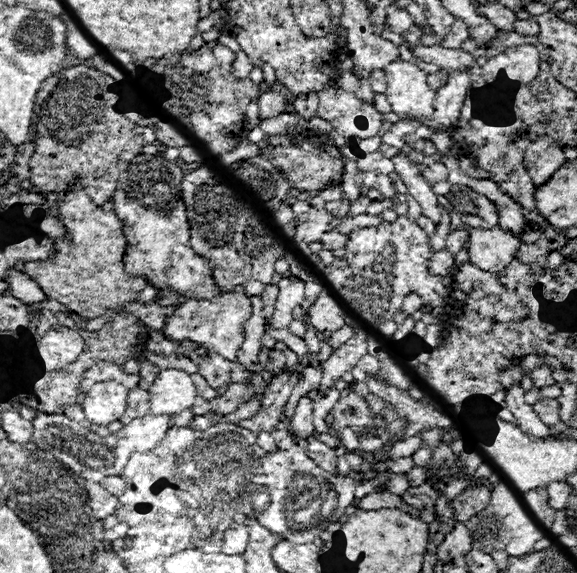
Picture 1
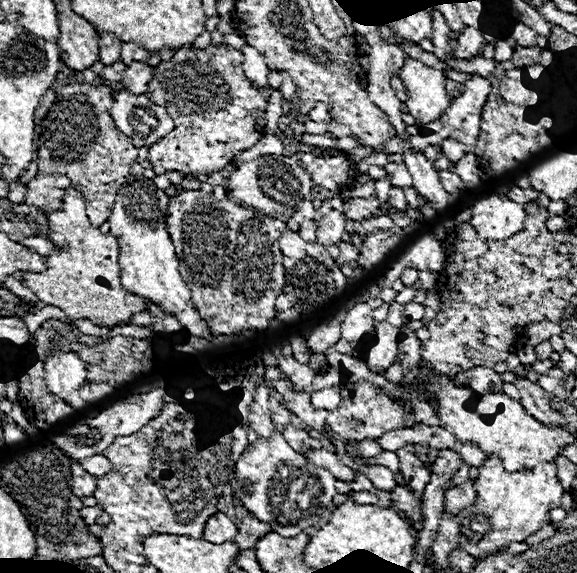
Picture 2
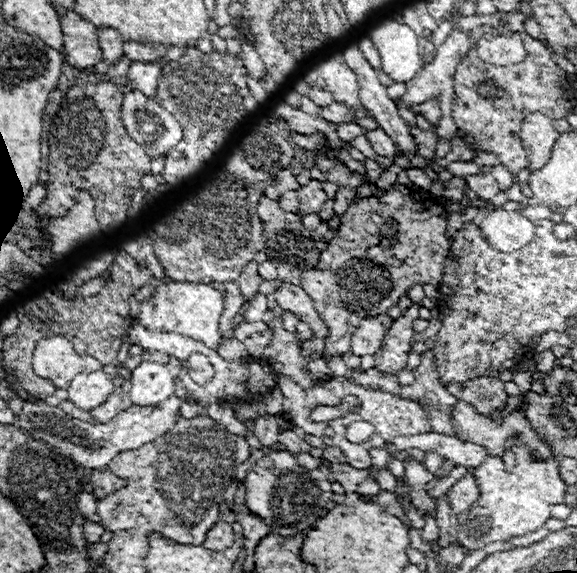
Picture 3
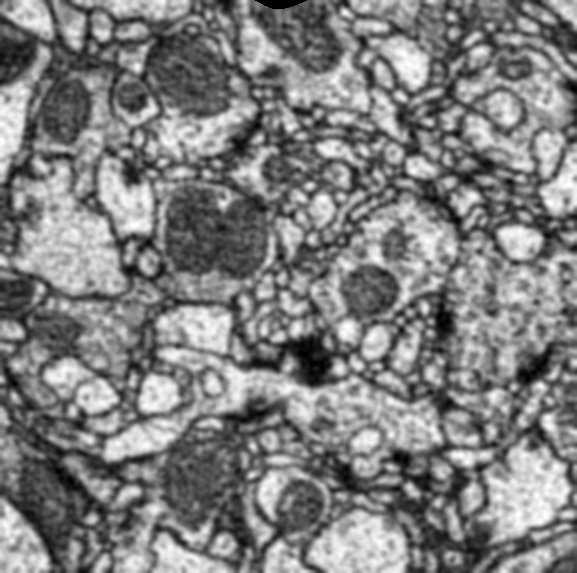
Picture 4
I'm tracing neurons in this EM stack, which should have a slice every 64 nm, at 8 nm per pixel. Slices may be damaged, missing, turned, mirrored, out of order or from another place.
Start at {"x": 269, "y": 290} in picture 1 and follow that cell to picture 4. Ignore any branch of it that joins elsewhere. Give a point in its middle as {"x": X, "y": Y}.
{"x": 267, "y": 288}

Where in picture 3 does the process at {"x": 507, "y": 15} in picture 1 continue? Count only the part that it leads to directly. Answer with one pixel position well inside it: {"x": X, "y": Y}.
{"x": 506, "y": 3}

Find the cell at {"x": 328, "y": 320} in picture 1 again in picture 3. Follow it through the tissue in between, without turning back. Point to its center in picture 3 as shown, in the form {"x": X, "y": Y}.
{"x": 292, "y": 299}

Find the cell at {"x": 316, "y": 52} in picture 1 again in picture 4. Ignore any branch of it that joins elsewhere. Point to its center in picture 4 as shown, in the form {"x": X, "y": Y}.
{"x": 284, "y": 19}

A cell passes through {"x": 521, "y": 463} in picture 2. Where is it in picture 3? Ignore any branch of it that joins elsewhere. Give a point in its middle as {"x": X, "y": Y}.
{"x": 491, "y": 431}

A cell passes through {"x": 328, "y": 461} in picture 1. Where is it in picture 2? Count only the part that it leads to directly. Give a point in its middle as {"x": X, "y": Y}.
{"x": 298, "y": 441}

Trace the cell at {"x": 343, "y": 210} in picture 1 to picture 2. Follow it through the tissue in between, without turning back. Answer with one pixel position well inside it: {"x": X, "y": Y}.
{"x": 356, "y": 209}

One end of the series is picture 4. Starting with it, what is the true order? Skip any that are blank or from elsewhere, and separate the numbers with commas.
4, 3, 2, 1

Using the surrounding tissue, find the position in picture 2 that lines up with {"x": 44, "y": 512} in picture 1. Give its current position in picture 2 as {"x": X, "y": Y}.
{"x": 26, "y": 485}

